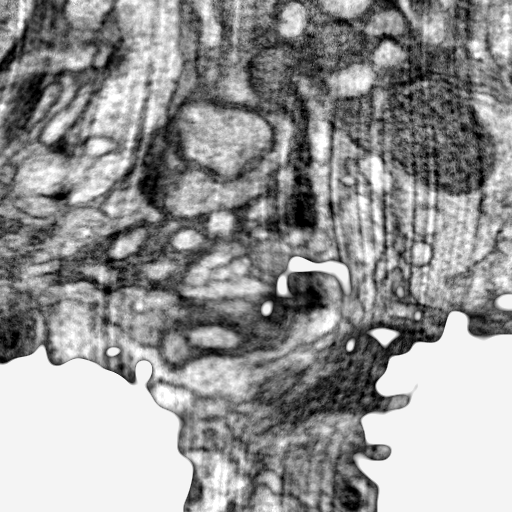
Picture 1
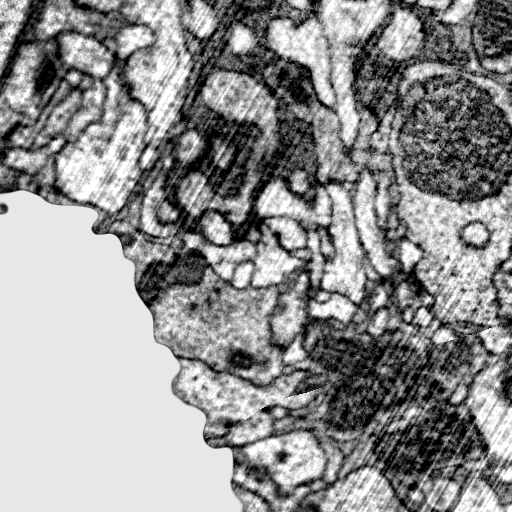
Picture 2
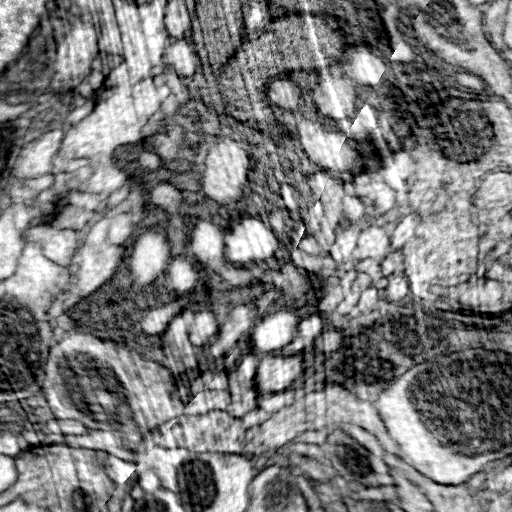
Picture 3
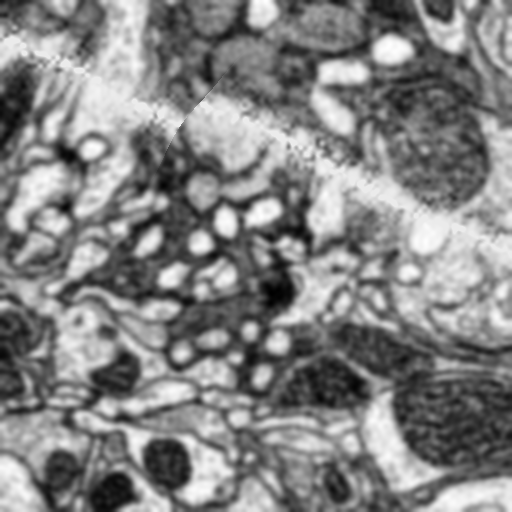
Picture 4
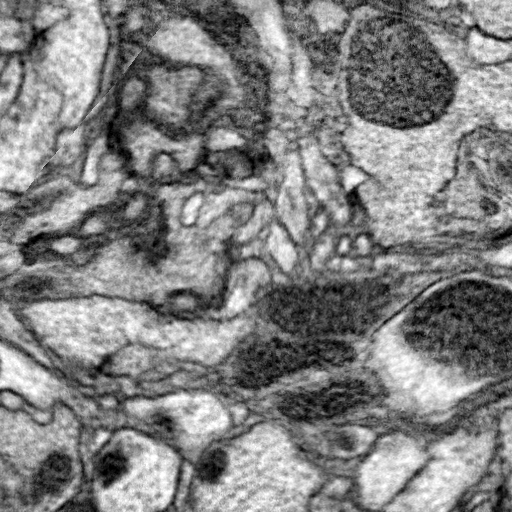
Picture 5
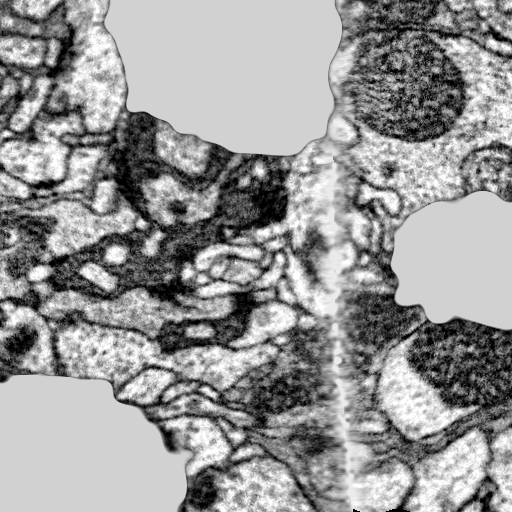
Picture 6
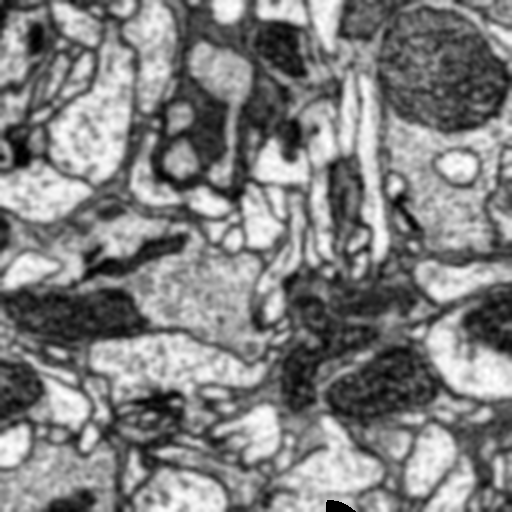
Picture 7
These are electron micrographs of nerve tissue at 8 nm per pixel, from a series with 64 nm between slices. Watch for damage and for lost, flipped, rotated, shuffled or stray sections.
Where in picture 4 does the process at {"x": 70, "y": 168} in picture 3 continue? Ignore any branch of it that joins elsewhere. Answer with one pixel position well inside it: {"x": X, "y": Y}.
{"x": 91, "y": 150}

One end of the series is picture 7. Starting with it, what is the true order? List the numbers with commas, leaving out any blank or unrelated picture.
7, 2, 5, 6, 1, 4, 3

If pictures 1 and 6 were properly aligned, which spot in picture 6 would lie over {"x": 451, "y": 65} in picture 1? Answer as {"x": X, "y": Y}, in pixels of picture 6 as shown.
{"x": 432, "y": 19}

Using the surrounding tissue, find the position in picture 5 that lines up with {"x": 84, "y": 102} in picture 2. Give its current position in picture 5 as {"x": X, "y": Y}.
{"x": 2, "y": 78}

